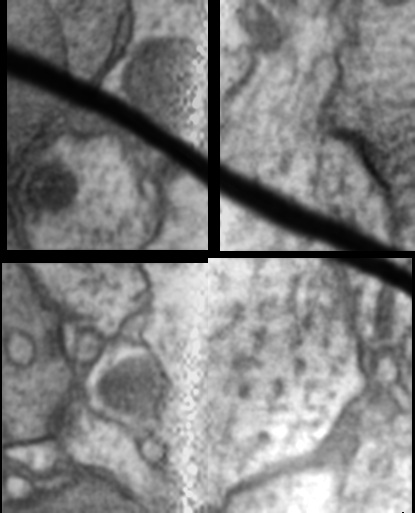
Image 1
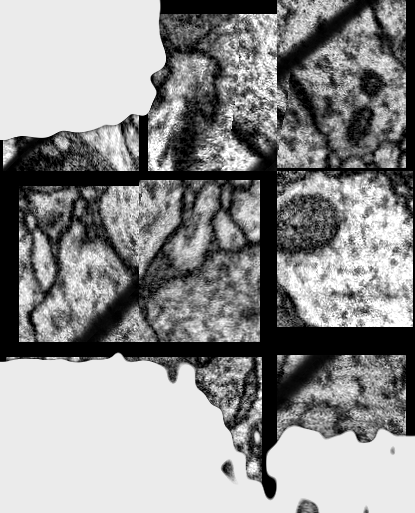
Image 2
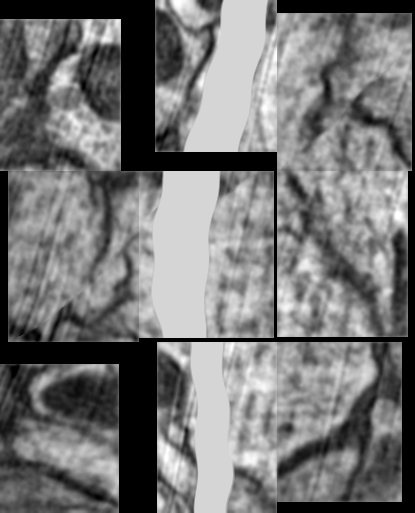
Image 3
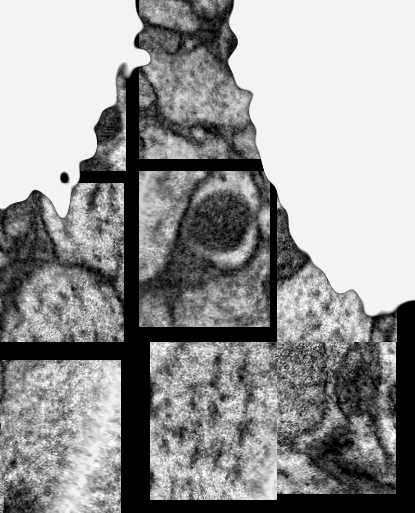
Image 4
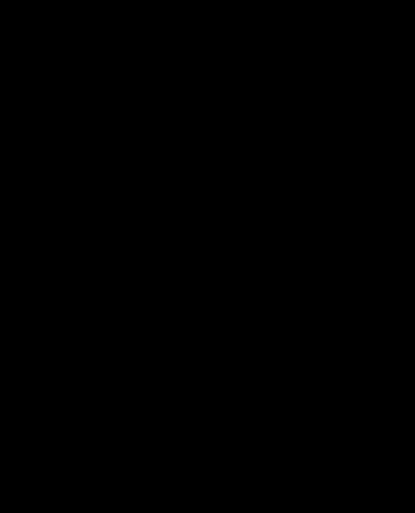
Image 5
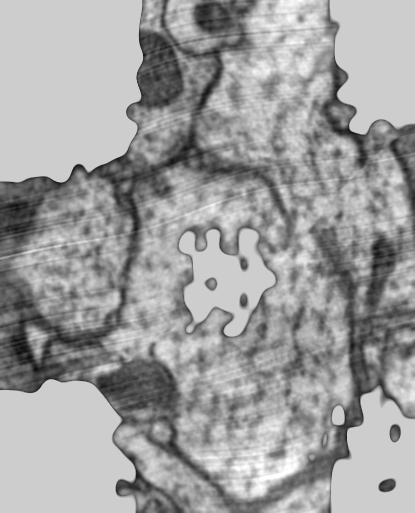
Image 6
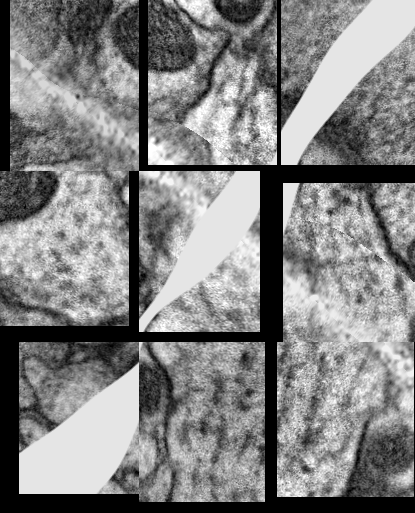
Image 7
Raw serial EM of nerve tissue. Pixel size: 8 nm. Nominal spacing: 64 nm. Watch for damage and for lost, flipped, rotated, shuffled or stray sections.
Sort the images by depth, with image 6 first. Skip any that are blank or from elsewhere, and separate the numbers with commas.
6, 3, 1, 2, 7, 4

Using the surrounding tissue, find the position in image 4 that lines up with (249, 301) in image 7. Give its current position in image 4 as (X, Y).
(63, 328)

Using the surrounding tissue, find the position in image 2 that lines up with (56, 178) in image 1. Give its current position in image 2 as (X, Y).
(314, 214)

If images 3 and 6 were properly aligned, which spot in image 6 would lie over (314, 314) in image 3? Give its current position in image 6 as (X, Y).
(300, 308)

